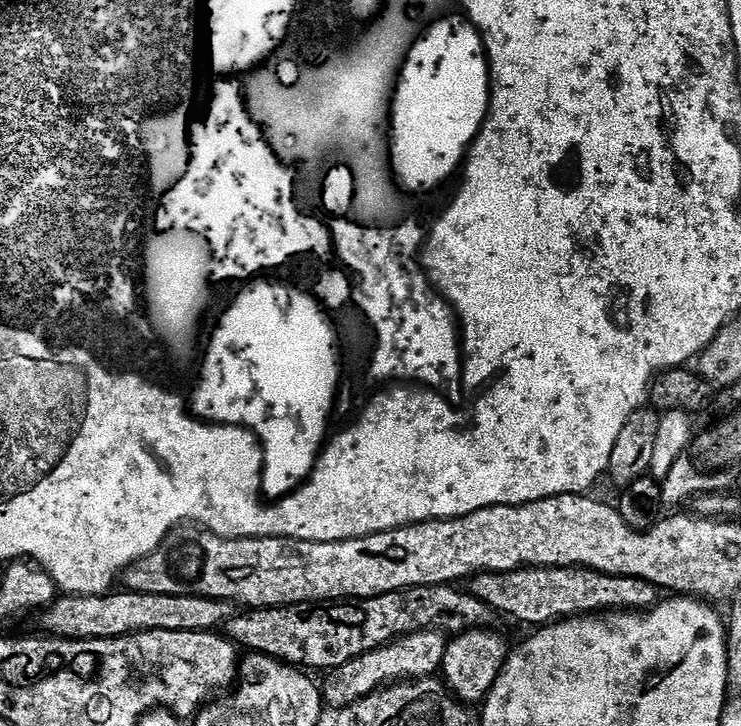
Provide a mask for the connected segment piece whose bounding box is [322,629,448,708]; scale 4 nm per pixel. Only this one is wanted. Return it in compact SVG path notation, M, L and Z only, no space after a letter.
M435 630L415 632L413 635L399 637L390 644L367 652L366 655L360 655L341 667L331 669L325 675L327 678L324 684L322 682L324 701L331 708L344 708L392 683L401 680L429 679L444 665L447 641L443 633Z

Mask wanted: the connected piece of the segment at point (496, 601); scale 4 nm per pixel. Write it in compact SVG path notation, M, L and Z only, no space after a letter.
M519 568L517 572L481 572L471 577L470 591L497 613L504 615L505 612L524 624L536 624L532 626L547 626L573 616L604 614L609 610L648 610L658 600L658 589L650 582L633 576L610 576L589 568Z

